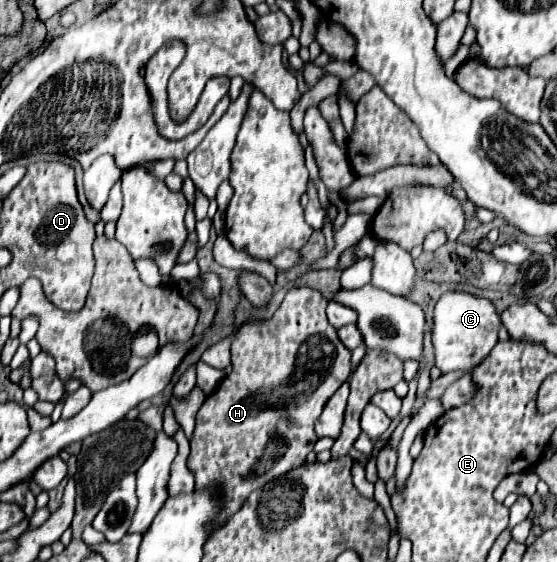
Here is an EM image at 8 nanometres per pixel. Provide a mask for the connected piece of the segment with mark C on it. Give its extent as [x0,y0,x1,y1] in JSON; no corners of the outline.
[433,290,499,372]

